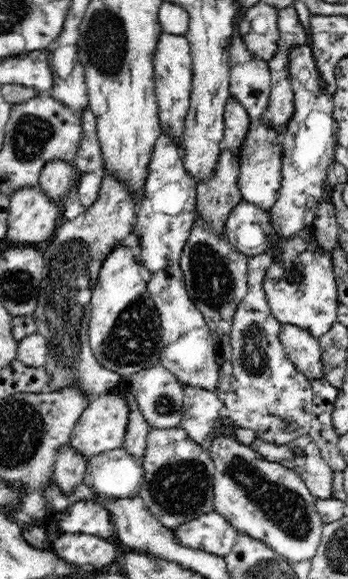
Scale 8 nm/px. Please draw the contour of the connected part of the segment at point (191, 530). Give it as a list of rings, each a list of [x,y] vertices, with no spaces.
[[[216,511],[199,515],[173,529],[174,536],[185,547],[200,549],[222,558],[233,551],[240,532]]]

